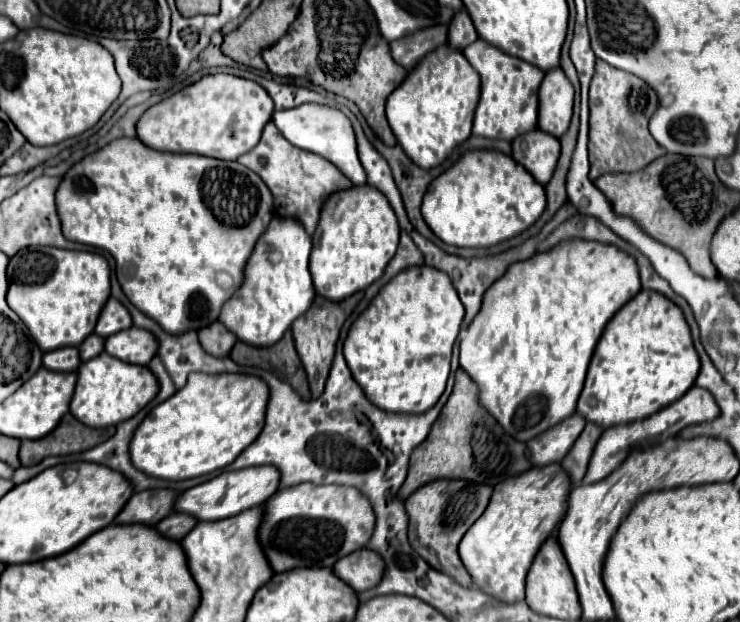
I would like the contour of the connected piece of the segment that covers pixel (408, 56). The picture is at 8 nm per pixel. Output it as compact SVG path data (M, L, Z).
M436 25L436 27L428 27L428 29L422 29L422 31L416 31L410 37L392 41L390 43L392 57L394 57L394 61L398 65L402 65L406 71L410 71L412 67L416 67L416 63L424 55L428 55L434 49L446 45L446 41L448 41L446 33L448 33L448 29L444 25Z

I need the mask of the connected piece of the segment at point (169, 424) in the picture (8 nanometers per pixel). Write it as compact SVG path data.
M192 373L188 383L176 391L170 399L156 405L144 421L138 425L130 453L132 465L150 477L166 479L166 481L184 481L200 475L214 473L218 469L228 467L262 431L264 427L264 413L268 403L268 387L264 381L252 375L206 375L206 373Z

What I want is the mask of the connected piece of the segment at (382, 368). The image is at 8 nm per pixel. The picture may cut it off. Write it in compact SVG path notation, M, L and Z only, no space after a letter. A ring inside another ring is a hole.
M410 267L398 273L380 289L370 307L352 323L344 341L344 357L354 381L362 387L366 399L382 411L420 415L436 405L446 389L450 373L450 357L460 333L464 309L458 293L446 273L432 267Z

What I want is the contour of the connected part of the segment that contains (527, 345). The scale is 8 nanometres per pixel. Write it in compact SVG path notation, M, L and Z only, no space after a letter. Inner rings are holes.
M566 241L528 261L514 263L504 277L484 293L482 309L460 343L460 367L478 383L480 405L496 417L508 435L522 443L558 425L564 417L572 417L590 357L606 323L636 297L640 289L636 261L624 251L596 241Z

